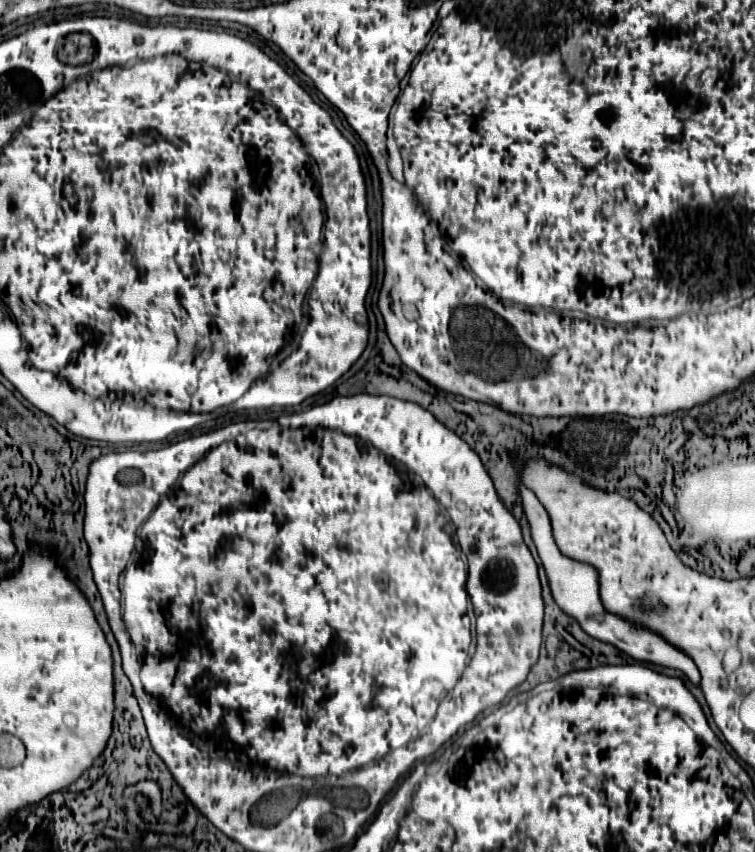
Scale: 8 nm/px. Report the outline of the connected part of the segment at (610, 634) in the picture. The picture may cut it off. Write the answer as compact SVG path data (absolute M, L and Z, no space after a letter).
M519 486L519 496L521 496L521 506L523 506L523 514L531 526L531 538L537 546L537 554L543 562L543 568L547 572L547 580L549 580L549 588L551 588L551 594L553 594L553 600L555 604L571 618L575 618L579 622L579 626L591 636L591 638L597 638L601 642L607 642L607 644L613 644L617 646L621 652L625 652L627 656L639 660L639 662L651 662L651 664L657 664L657 666L663 666L663 668L677 668L681 670L695 686L699 686L699 670L695 666L695 662L685 656L681 650L677 650L675 646L667 644L659 634L655 632L649 632L649 630L639 630L635 624L629 624L627 620L615 616L615 614L609 614L605 612L603 604L601 604L601 598L599 598L599 576L595 572L595 568L591 568L589 564L583 564L583 562L577 562L577 560L571 560L567 556L563 556L553 540L553 534L551 534L551 520L549 520L549 514L547 510L543 508L543 504L537 500L537 496L525 488L525 486Z

